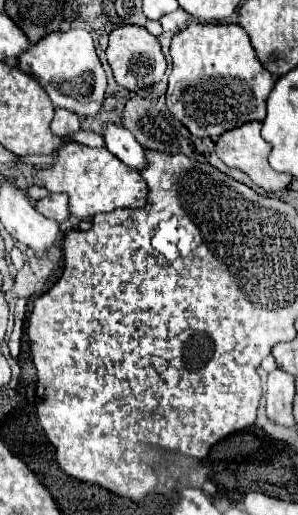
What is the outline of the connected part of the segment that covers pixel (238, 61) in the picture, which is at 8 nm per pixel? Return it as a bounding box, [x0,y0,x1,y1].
[167,22,275,140]

